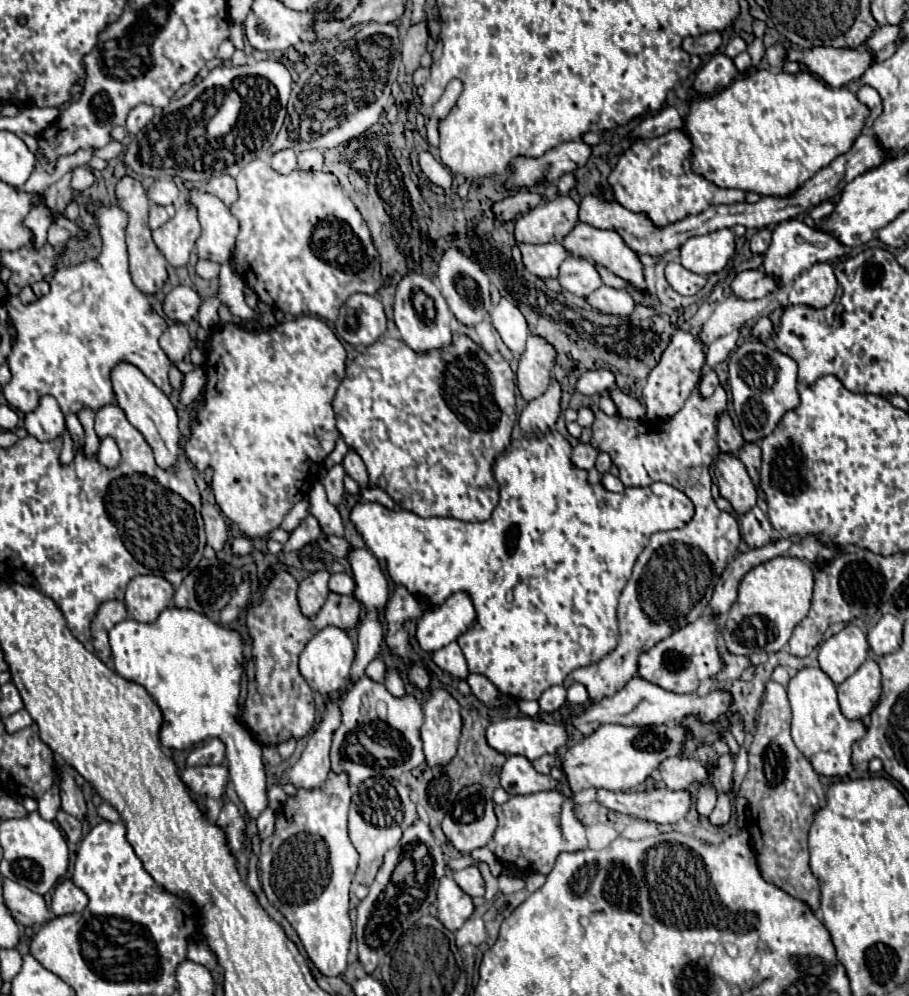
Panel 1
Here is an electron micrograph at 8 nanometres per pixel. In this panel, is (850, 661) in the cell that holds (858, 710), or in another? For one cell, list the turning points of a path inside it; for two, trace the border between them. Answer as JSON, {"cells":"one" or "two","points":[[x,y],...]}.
{"cells":"two","points":[[836,684],[845,681],[869,658]]}

